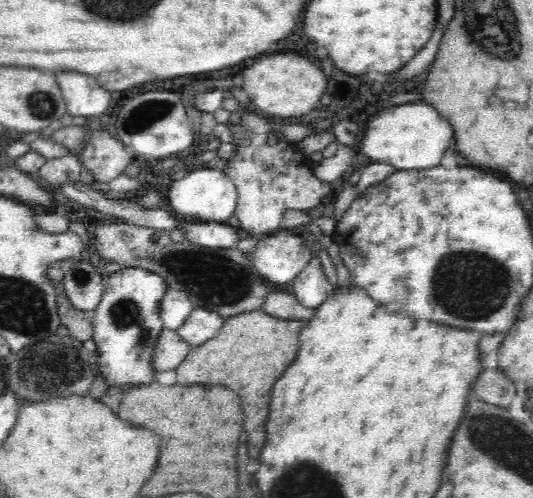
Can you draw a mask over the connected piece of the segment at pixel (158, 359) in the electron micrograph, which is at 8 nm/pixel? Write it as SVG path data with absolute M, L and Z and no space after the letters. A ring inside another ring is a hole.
M162 328L148 360L150 369L154 373L174 370L191 350L192 348L186 345L186 342L182 341L173 330Z

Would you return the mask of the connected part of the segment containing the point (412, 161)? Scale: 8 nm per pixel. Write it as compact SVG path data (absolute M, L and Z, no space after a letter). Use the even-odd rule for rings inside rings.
M423 99L411 103L396 105L377 113L377 117L369 121L365 128L361 151L375 163L392 164L396 171L399 170L424 170L440 166L442 156L446 154L452 142L452 128L450 124L434 110L434 107Z

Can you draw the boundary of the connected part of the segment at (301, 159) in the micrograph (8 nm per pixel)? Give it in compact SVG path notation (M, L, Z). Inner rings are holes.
M244 110L244 114L243 114L242 118L240 118L240 122L238 122L238 124L233 124L231 122L228 122L229 129L232 132L232 142L231 143L234 144L234 154L232 154L232 157L229 160L227 160L226 168L224 168L222 173L226 174L226 176L228 178L231 178L233 180L234 185L236 186L236 189L237 189L237 202L236 202L236 208L234 209L233 214L240 221L239 228L242 228L242 232L241 232L242 234L251 233L251 234L254 234L254 236L256 236L256 237L261 234L268 234L268 235L274 234L274 232L276 232L276 230L278 230L278 228L280 228L280 222L282 222L282 214L284 214L284 212L286 212L286 210L301 210L305 214L308 214L308 212L310 212L310 210L312 210L312 208L314 208L315 206L318 206L318 204L327 202L328 195L330 195L330 196L332 195L331 190L333 188L331 188L331 184L326 182L326 180L322 180L321 178L318 178L318 176L316 176L316 174L314 174L314 169L313 169L314 165L311 163L308 155L306 155L304 152L301 151L300 145L298 145L298 143L291 143L284 137L284 134L282 134L282 125L285 122L290 122L290 121L280 120L279 118L272 118L272 117L266 116L264 114L260 114L258 111L250 111L250 110ZM274 134L276 134L276 138L278 138L278 142L276 142L276 144L274 144L273 146L270 146L270 144L268 144L268 138L270 138L270 136L274 136Z

